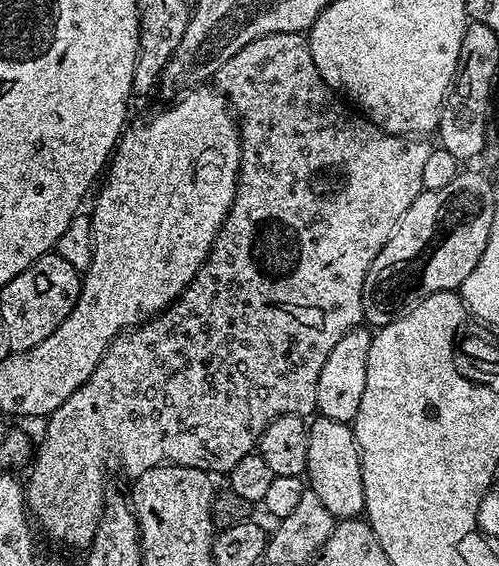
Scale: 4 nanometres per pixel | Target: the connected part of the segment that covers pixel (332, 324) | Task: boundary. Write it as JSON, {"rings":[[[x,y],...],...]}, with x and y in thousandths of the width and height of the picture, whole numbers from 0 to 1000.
{"rings":[[[549,57],[499,74],[499,81],[483,81],[483,88],[475,88],[475,95],[467,95],[467,102],[443,117],[427,141],[437,161],[455,171],[479,223],[479,300],[463,369],[427,428],[423,447],[375,511],[329,551],[261,583],[240,587],[228,604],[214,610],[182,666],[92,737],[94,758],[86,763],[86,779],[80,784],[76,779],[60,822],[62,843],[50,848],[54,901],[68,931],[80,942],[86,938],[106,959],[128,961],[134,968],[172,972],[182,966],[206,913],[206,860],[214,855],[214,832],[220,827],[246,827],[257,845],[291,837],[291,830],[317,820],[361,820],[417,837],[455,837],[467,823],[475,823],[475,816],[483,816],[483,809],[513,797],[527,761],[557,735],[623,735],[635,721],[635,675],[643,668],[643,647],[651,647],[651,633],[659,633],[667,611],[691,597],[699,581],[717,580],[729,571],[727,500],[739,484],[739,470],[747,470],[747,456],[764,449],[772,428],[788,420],[812,371],[820,371],[820,364],[828,364],[832,352],[848,339],[844,314],[866,256],[854,254],[858,249],[848,244],[780,237],[733,205],[697,189],[655,150],[651,138],[643,138],[627,110],[623,72],[609,58]]]}

